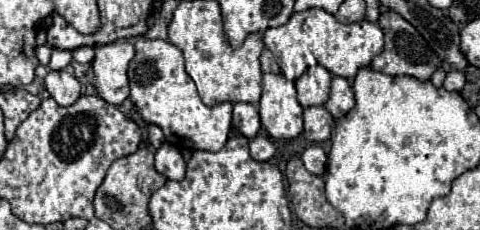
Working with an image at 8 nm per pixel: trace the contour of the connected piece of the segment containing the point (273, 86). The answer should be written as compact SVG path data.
M266 73L262 77L262 99L258 103L262 127L274 139L292 139L302 133L302 107L296 99L296 87L282 73Z

